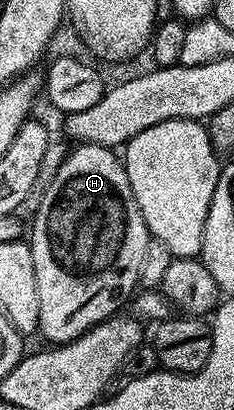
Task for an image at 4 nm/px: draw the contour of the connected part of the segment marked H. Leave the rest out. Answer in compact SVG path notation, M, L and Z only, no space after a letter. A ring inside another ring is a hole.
M78 144L69 151L60 170L53 177L52 184L49 184L47 192L44 193L44 200L33 211L34 227L29 227L28 241L32 252L32 264L36 268L36 292L40 292L40 324L38 325L41 337L47 338L47 343L61 344L72 342L79 338L84 332L88 332L94 326L98 326L105 318L113 318L119 313L122 305L131 301L135 293L134 286L139 285L140 263L144 252L150 243L150 229L144 224L144 216L136 204L136 196L132 196L132 188L128 184L128 172L123 159L118 158L113 149L108 146L91 146L89 144Z

